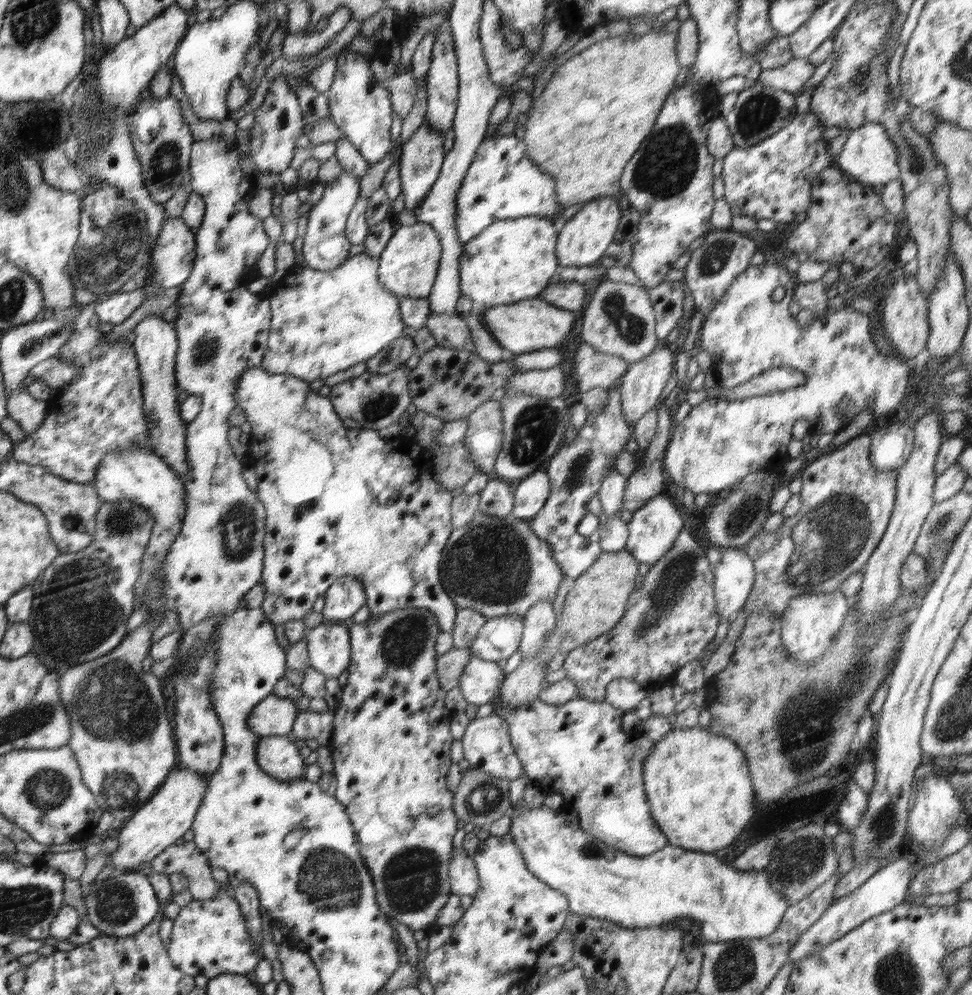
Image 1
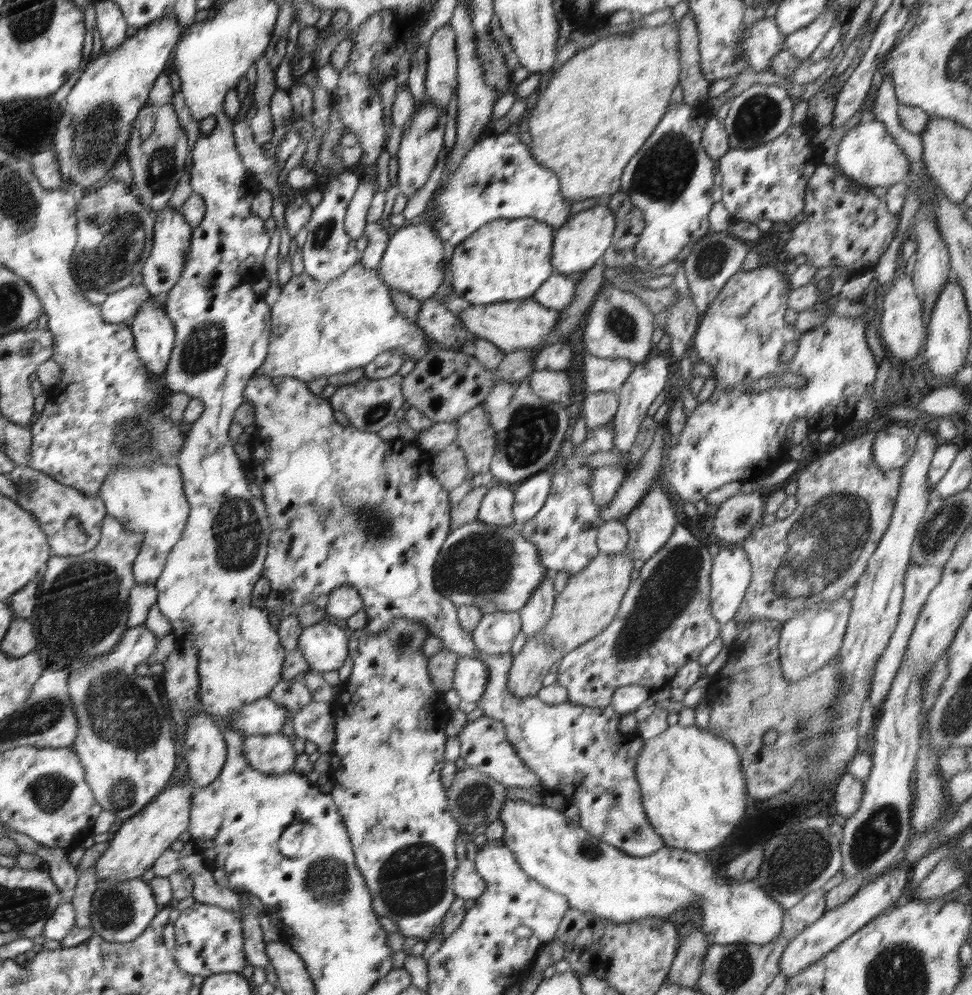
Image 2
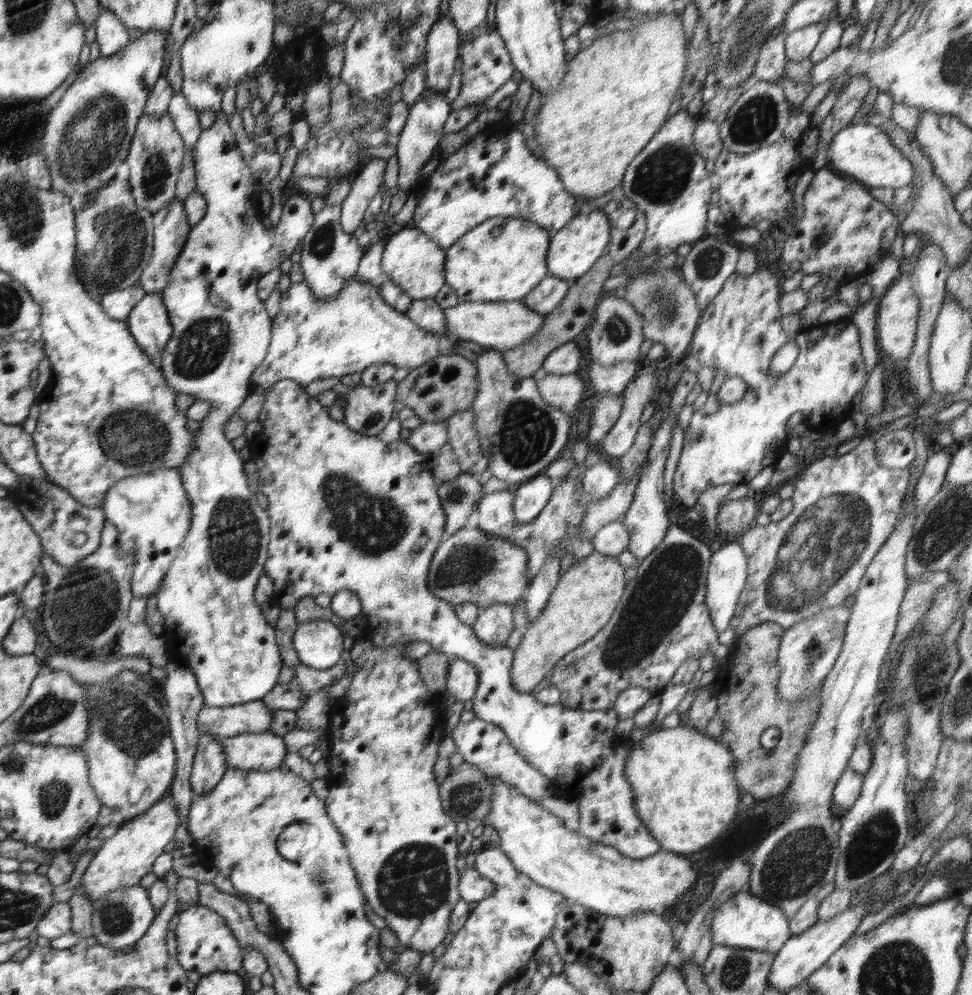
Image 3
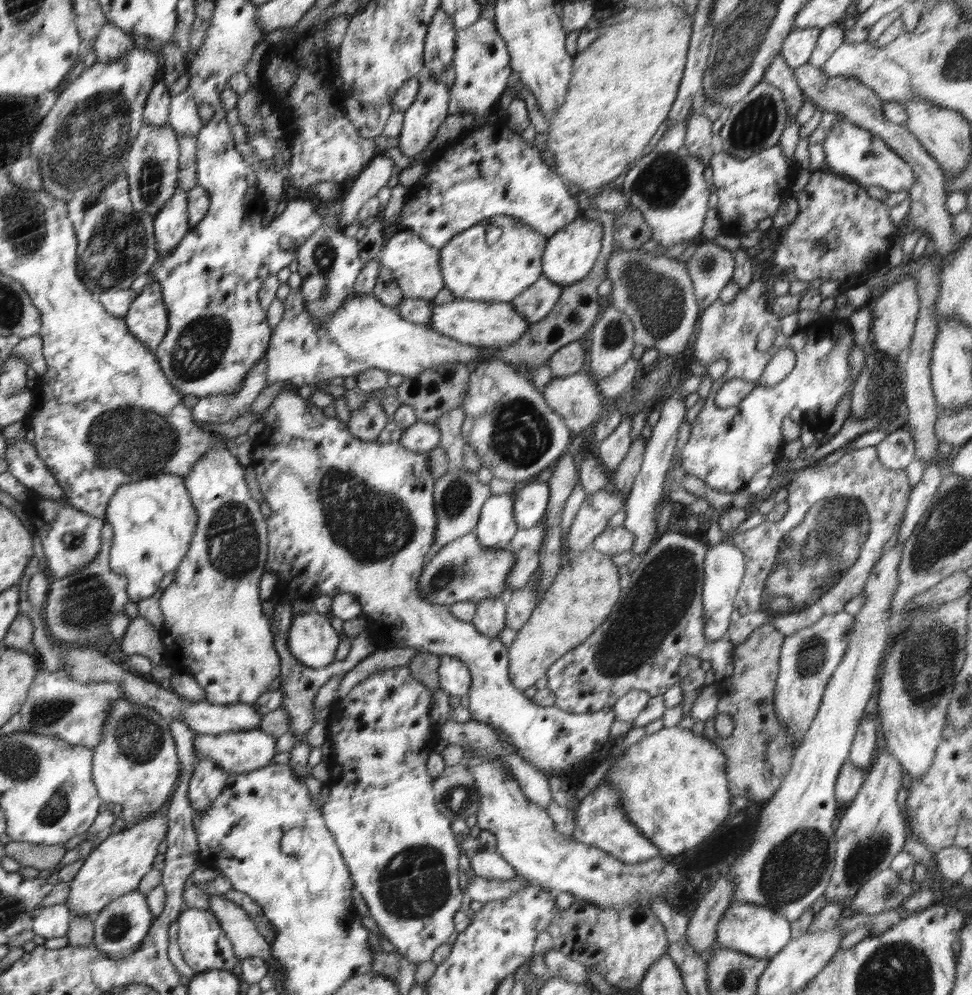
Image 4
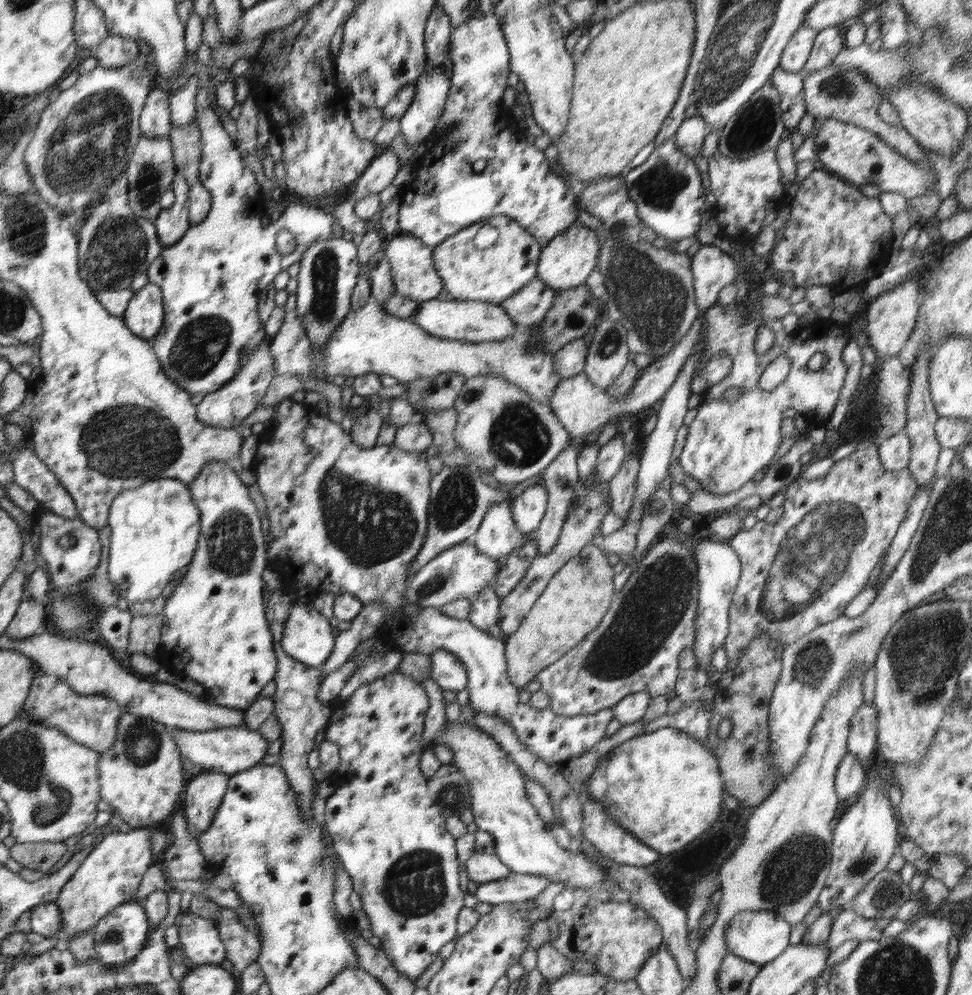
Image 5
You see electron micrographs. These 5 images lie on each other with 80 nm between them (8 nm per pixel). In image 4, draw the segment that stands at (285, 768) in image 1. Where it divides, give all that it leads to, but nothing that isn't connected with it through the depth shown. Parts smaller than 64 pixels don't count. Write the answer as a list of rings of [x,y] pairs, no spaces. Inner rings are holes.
[[[259,728],[247,731],[230,731],[217,735],[196,733],[193,747],[196,750],[196,762],[200,759],[212,759],[220,769],[228,774],[244,773],[253,775],[256,770],[272,769],[272,758],[276,756],[277,737],[262,732]]]

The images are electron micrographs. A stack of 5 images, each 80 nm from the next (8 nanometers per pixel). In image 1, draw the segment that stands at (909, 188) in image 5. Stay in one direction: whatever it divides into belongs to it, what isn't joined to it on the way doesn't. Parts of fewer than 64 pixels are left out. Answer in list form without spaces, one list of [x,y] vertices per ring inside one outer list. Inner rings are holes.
[[[871,122],[850,130],[848,140],[837,158],[836,167],[846,176],[865,185],[885,186],[888,182],[897,180],[899,174],[898,154],[896,154],[896,148],[888,137],[888,133],[885,132],[884,125]]]

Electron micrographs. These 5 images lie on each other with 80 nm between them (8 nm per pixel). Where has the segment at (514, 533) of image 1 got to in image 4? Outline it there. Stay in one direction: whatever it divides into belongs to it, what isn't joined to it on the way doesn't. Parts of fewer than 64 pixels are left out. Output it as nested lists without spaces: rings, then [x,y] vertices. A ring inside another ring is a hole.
[[[469,532],[456,540],[444,545],[424,566],[419,576],[417,591],[424,600],[431,604],[449,606],[462,601],[480,602],[482,599],[496,597],[507,598],[512,590],[507,590],[505,580],[515,563],[515,556],[509,548],[485,548],[480,546],[477,536]]]

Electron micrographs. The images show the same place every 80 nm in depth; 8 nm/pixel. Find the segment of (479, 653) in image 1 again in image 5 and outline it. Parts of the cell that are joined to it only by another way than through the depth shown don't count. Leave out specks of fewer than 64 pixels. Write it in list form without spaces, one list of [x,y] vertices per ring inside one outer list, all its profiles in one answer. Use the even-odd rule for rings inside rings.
[[[492,586],[483,588],[483,591],[472,598],[470,616],[467,620],[476,628],[486,631],[491,626],[498,624],[499,606],[502,598],[495,592]]]

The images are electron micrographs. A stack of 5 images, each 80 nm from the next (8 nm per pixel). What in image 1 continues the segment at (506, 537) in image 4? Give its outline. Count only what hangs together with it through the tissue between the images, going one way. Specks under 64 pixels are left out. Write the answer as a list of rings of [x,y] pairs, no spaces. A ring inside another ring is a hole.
[[[492,475],[479,494],[479,512],[506,518],[513,509],[513,489],[514,483]]]

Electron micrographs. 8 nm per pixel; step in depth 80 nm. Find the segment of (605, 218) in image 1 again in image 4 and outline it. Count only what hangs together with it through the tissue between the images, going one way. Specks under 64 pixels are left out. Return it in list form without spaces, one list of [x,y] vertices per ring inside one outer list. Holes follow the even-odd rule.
[[[580,216],[547,240],[542,255],[542,275],[562,288],[575,284],[592,271],[601,246],[602,225]]]

